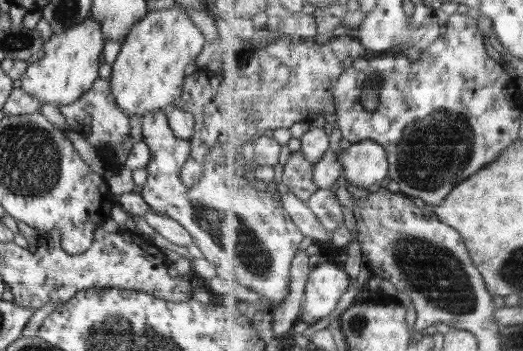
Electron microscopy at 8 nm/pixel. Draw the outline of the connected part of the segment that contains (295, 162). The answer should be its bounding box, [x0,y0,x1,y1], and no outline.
[283,149,322,201]

